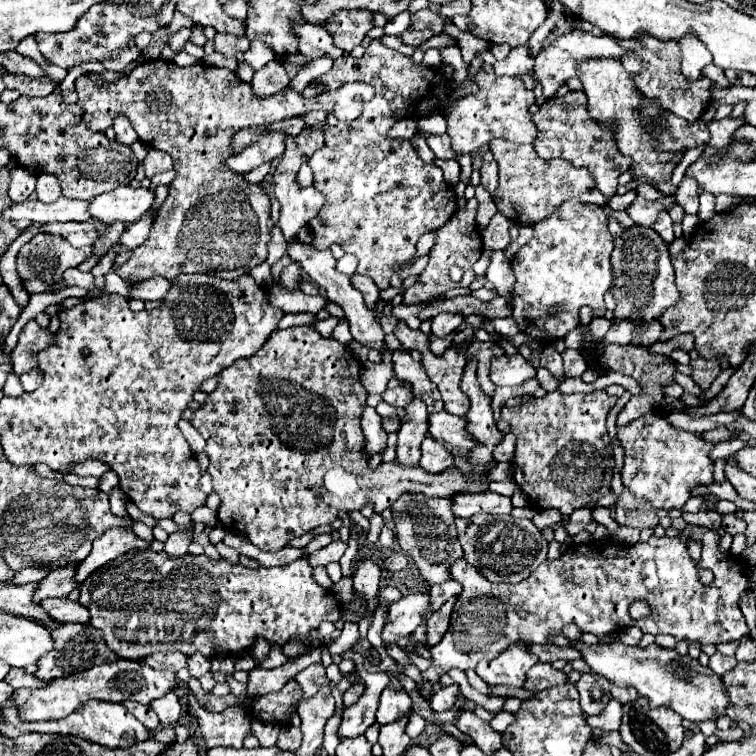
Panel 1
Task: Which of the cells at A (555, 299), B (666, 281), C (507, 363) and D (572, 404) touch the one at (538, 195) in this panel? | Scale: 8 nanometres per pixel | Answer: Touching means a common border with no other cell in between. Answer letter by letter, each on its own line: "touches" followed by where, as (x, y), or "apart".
A: touches (564, 202)
B: apart
C: apart
D: apart

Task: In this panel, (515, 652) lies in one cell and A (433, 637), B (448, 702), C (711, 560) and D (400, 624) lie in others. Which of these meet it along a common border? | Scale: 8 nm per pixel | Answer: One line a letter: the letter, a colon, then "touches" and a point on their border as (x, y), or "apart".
A: apart
B: apart
C: touches (503, 651)
D: apart

